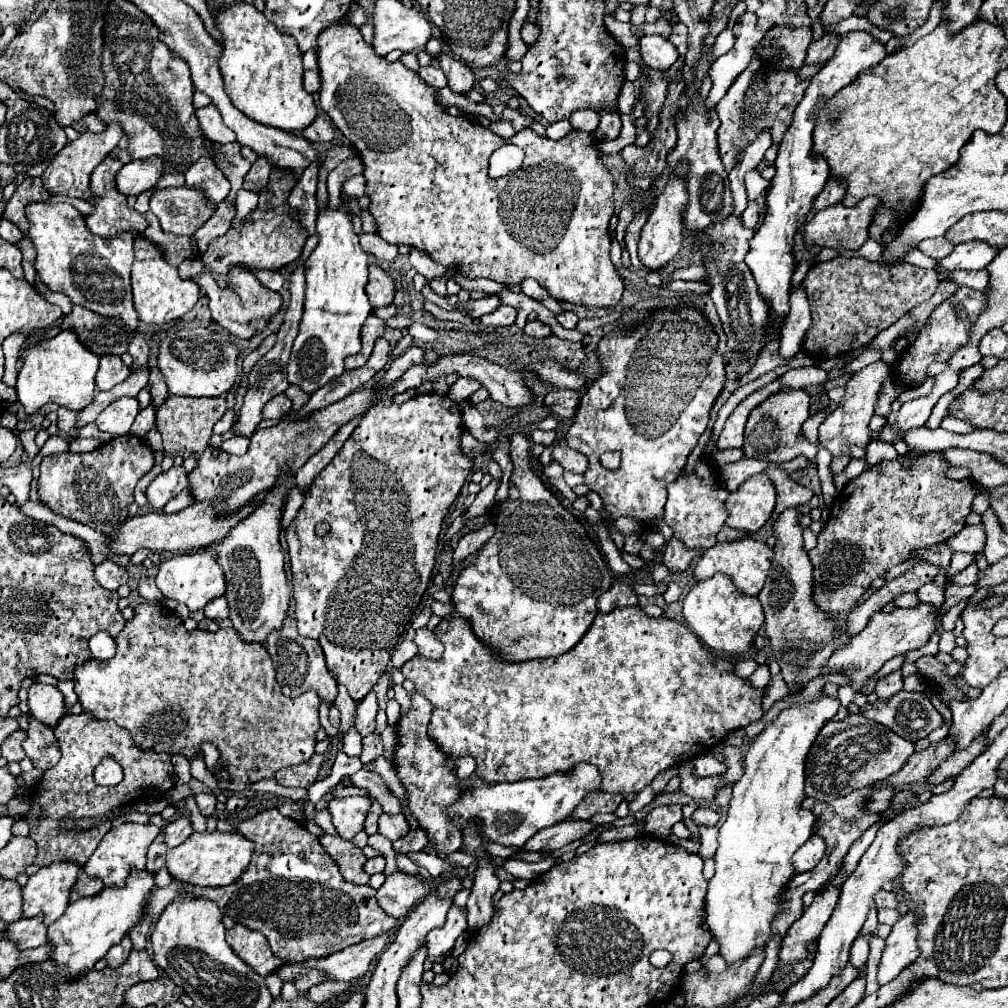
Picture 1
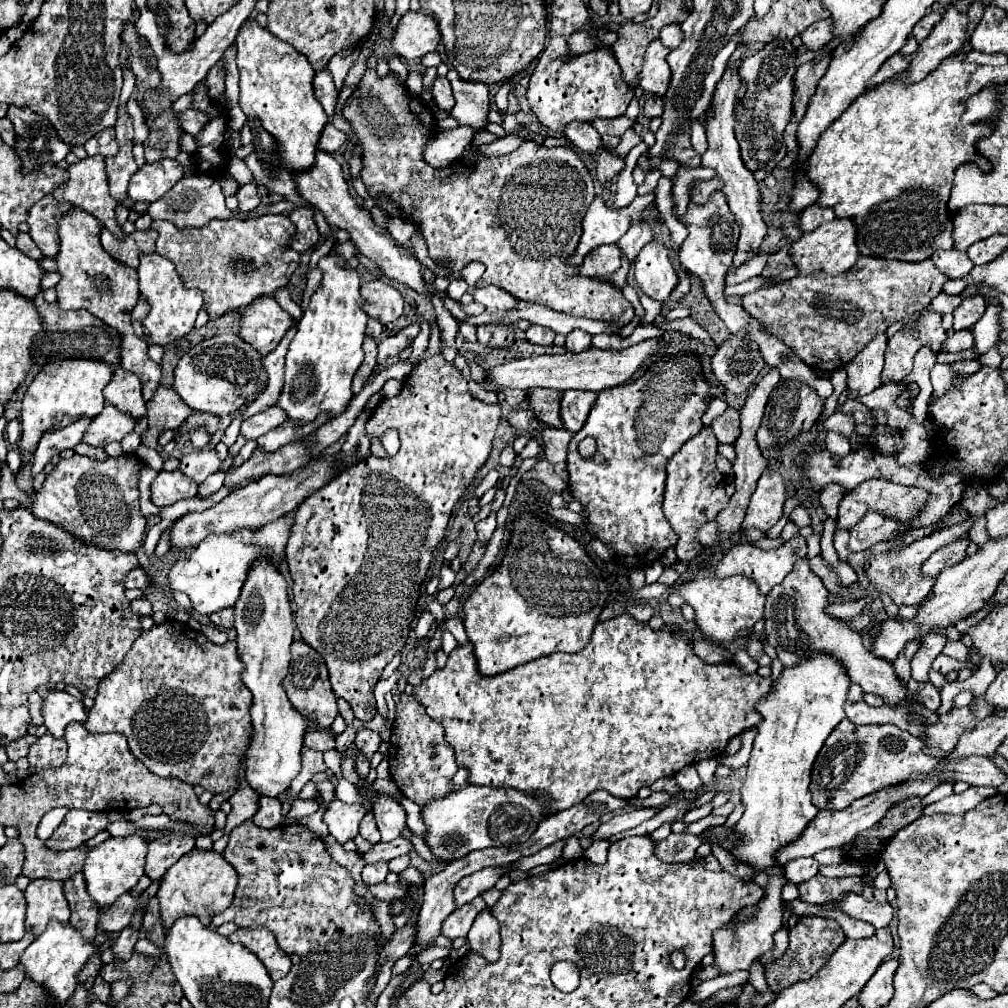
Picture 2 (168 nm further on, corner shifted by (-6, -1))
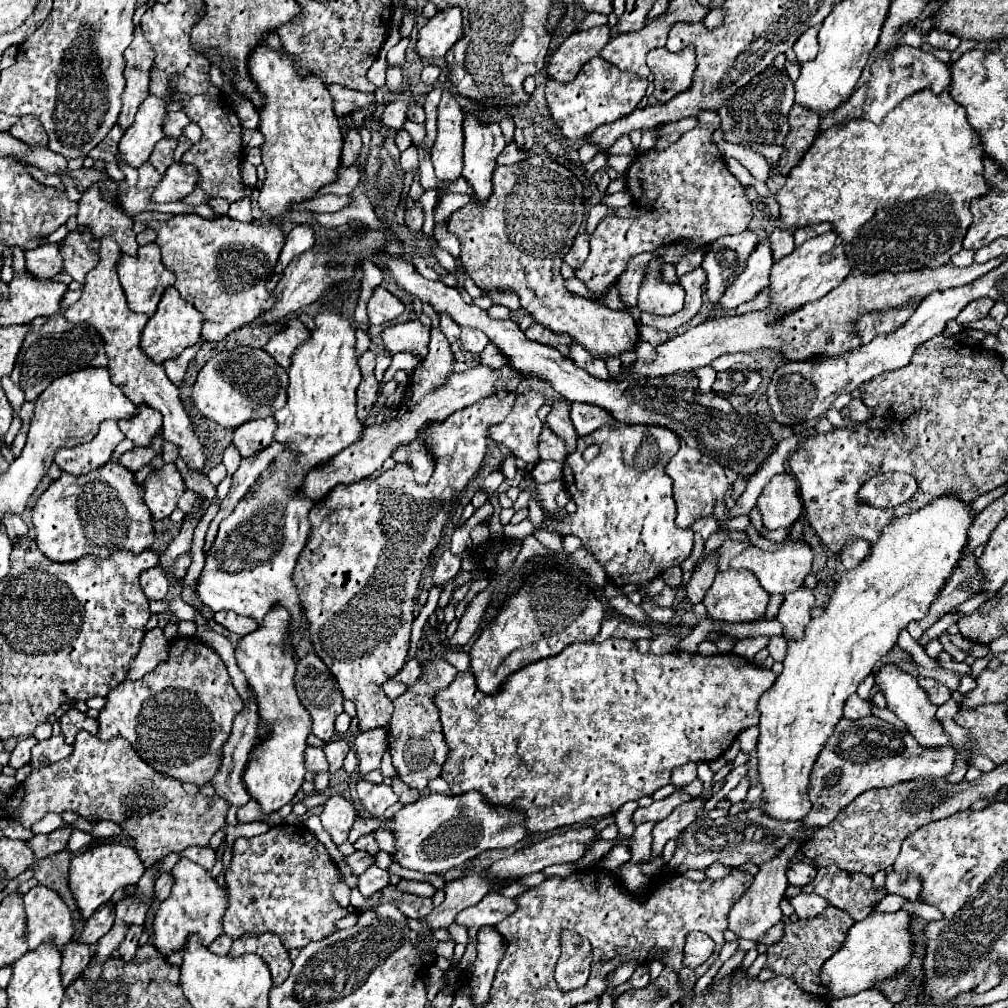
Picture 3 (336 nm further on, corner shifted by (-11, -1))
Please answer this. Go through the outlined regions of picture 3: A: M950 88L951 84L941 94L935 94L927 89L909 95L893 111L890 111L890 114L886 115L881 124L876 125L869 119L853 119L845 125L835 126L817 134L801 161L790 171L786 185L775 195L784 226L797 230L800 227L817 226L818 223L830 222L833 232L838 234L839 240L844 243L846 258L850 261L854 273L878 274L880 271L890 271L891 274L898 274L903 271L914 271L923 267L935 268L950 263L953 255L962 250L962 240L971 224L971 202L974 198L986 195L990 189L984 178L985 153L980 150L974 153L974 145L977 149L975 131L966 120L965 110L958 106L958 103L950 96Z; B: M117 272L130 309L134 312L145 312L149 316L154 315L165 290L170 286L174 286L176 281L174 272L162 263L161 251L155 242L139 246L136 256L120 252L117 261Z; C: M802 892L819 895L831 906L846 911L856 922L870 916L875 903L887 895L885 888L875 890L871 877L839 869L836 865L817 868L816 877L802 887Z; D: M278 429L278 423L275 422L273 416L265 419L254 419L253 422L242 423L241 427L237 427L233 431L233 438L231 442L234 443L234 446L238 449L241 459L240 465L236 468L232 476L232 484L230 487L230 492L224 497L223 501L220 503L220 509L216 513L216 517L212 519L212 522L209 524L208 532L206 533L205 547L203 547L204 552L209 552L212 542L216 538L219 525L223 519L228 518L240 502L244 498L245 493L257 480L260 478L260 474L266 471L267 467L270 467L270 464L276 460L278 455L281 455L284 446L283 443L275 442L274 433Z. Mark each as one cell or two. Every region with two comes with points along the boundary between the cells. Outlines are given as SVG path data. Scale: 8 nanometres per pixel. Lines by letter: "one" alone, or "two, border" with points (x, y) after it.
A: one
B: one
C: one
D: two, border (274, 441), (249, 457), (243, 458)

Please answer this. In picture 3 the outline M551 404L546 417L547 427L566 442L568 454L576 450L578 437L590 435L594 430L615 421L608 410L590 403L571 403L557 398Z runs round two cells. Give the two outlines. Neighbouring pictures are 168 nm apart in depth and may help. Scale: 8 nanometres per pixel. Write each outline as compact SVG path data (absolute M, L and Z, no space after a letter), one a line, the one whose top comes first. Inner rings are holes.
M557 398L551 402L552 407L550 413L546 417L547 427L554 432L555 435L561 437L563 442L566 442L568 454L576 450L578 434L574 430L574 425L570 418L571 402L566 399Z
M571 403L571 421L578 437L590 435L594 430L602 428L615 421L608 410L600 406L593 406L590 403Z

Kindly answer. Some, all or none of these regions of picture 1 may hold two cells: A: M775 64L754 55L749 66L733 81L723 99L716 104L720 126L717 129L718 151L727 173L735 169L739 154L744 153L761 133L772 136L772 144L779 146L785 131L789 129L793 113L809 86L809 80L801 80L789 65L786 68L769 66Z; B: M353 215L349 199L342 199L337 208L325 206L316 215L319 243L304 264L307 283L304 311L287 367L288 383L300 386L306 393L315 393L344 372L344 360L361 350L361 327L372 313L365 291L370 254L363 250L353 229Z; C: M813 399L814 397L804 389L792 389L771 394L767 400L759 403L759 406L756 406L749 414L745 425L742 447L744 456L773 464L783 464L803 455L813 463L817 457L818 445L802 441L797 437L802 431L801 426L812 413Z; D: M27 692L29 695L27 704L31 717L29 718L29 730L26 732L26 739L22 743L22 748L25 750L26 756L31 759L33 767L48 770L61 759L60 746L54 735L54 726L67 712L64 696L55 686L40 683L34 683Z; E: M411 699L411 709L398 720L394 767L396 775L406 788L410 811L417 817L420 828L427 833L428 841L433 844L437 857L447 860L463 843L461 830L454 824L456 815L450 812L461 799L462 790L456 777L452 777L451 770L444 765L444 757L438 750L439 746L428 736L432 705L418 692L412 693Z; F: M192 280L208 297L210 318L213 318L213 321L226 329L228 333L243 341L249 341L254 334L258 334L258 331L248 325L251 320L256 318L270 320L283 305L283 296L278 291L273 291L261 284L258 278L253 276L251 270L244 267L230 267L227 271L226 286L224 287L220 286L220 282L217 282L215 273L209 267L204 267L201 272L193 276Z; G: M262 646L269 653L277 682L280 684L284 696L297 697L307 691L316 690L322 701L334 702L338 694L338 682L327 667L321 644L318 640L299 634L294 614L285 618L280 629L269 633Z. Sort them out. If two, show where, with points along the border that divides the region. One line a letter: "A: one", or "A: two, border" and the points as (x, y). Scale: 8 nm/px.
A: one
B: one
C: one
D: two, border (31, 716), (42, 721), (53, 727)
E: one
F: one
G: one

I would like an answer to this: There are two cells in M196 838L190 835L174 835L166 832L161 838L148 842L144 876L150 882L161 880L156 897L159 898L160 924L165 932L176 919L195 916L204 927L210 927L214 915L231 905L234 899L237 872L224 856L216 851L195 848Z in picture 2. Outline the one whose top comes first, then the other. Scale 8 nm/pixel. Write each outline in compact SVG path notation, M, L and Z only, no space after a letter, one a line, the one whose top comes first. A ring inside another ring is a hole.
M166 832L161 838L148 842L144 876L149 878L150 882L162 880L171 865L195 848L195 841L196 838L190 835L174 835Z
M193 848L171 865L162 877L156 897L159 898L160 924L165 932L171 929L176 919L195 916L204 927L210 927L214 915L231 905L237 884L237 872L224 856L216 851Z

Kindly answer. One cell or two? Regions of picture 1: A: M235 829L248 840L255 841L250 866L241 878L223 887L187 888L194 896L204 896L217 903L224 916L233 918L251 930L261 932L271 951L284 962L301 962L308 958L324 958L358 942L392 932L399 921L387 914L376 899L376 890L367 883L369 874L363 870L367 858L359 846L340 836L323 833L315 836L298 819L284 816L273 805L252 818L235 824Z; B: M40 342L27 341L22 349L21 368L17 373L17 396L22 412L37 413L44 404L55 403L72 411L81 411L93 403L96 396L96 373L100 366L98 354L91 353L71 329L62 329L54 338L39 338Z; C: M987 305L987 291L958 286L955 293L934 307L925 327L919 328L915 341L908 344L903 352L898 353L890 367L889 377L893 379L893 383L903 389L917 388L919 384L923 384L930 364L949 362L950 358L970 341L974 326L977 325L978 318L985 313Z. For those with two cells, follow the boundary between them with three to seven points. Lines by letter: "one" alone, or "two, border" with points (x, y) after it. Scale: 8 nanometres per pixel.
A: two, border (319, 837), (319, 843), (332, 858), (340, 873), (348, 881), (366, 885)
B: one
C: one

